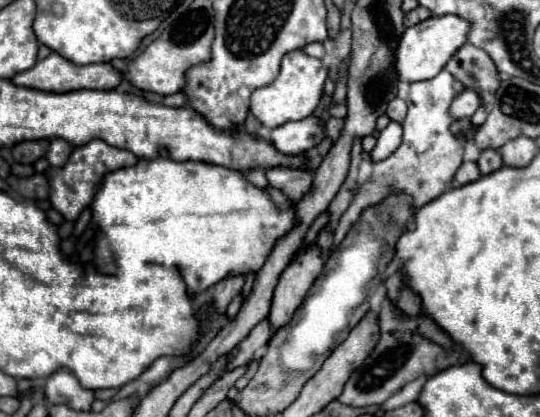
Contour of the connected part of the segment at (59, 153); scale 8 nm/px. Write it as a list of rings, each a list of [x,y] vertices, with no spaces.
[[[54,138],[54,140],[50,142],[48,154],[46,154],[50,166],[64,166],[66,160],[68,160],[68,156],[70,156],[70,152],[72,152],[72,148],[74,148],[74,146],[68,144],[66,140],[62,140],[62,138]]]

